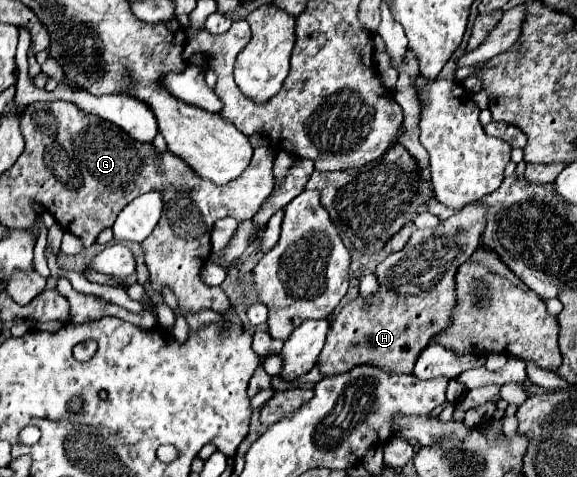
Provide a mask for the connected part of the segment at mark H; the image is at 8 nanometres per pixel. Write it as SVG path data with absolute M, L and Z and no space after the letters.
M472 203L470 207L464 207L462 211L456 211L450 219L442 221L434 229L418 229L412 233L404 249L388 255L376 269L378 281L382 281L382 291L378 291L378 299L374 299L374 307L364 309L358 299L348 303L332 323L326 345L318 357L318 369L322 377L332 377L350 371L350 367L356 367L358 363L378 363L378 367L386 367L390 371L412 371L414 361L418 353L430 343L430 339L446 329L450 311L454 307L454 275L458 267L472 255L474 247L480 243L480 235L488 223L486 205Z

